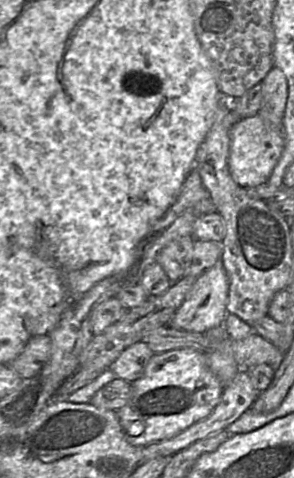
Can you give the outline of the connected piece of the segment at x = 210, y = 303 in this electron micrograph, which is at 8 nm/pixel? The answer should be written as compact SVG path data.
M220 258L211 268L205 270L196 278L186 300L173 315L168 326L175 330L203 334L220 326L228 313L226 310L228 292L229 280Z

